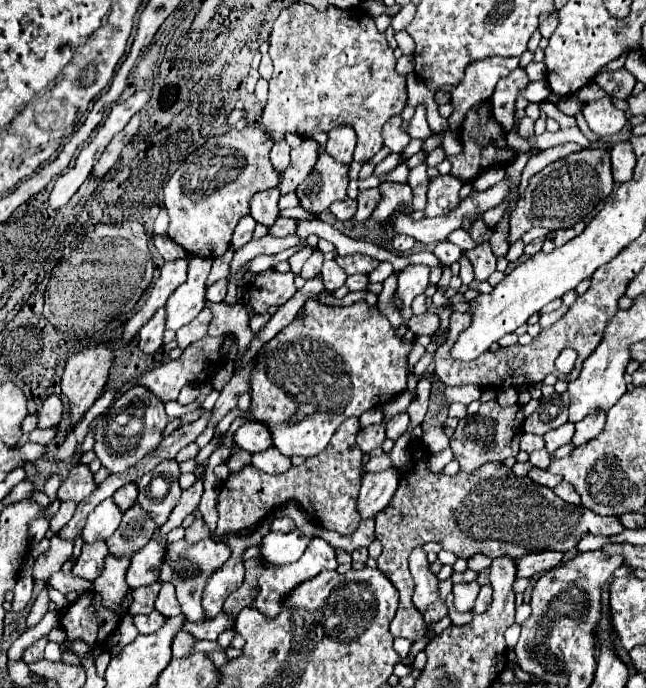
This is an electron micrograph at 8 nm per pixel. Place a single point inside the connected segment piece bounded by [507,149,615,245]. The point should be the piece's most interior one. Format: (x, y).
(566, 191)

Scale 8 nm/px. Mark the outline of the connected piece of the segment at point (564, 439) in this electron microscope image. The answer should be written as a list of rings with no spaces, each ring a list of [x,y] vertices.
[[[565,423],[565,425],[561,425],[561,427],[557,427],[557,429],[549,431],[549,433],[545,433],[545,435],[543,435],[543,439],[545,439],[545,449],[553,455],[559,447],[571,443],[573,433],[575,433],[575,425],[573,425],[573,423]]]

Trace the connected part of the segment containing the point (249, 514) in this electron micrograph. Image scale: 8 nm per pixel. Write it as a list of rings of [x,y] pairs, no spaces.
[[[349,417],[345,419],[327,449],[323,449],[319,455],[305,459],[303,465],[291,467],[281,475],[267,475],[255,469],[253,465],[247,465],[237,475],[229,475],[229,479],[223,483],[221,493],[217,497],[217,511],[219,511],[219,525],[217,535],[223,537],[223,533],[241,531],[249,525],[259,523],[263,517],[271,515],[279,505],[287,501],[297,501],[315,521],[319,521],[321,527],[329,531],[337,531],[339,535],[351,535],[359,523],[361,515],[357,513],[357,493],[361,487],[361,457],[363,451],[357,447],[355,437],[359,433],[359,419]]]

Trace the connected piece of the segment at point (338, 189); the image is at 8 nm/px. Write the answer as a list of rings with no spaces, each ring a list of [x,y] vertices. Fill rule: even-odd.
[[[319,153],[319,159],[309,177],[297,187],[299,205],[313,215],[325,211],[333,201],[347,199],[347,177],[349,165],[333,161],[329,153]]]

